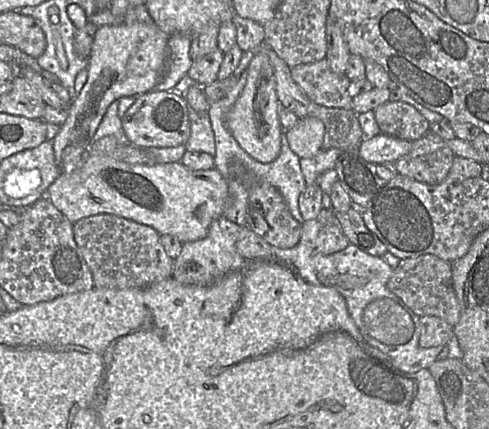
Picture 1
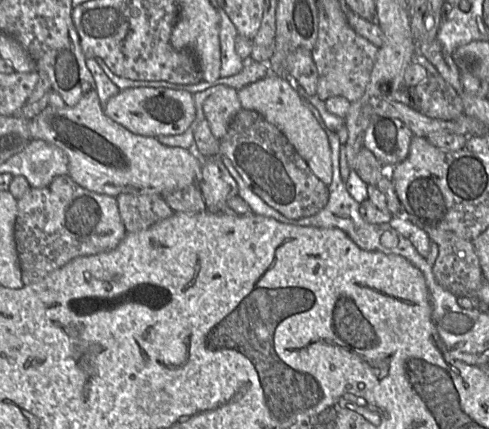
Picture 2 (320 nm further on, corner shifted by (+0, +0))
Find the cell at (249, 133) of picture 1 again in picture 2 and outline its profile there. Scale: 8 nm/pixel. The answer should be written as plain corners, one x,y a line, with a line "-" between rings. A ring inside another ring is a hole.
270,74
238,91
242,109
254,110
286,136
314,175
325,185
333,180
331,148
326,132
304,104
291,80

